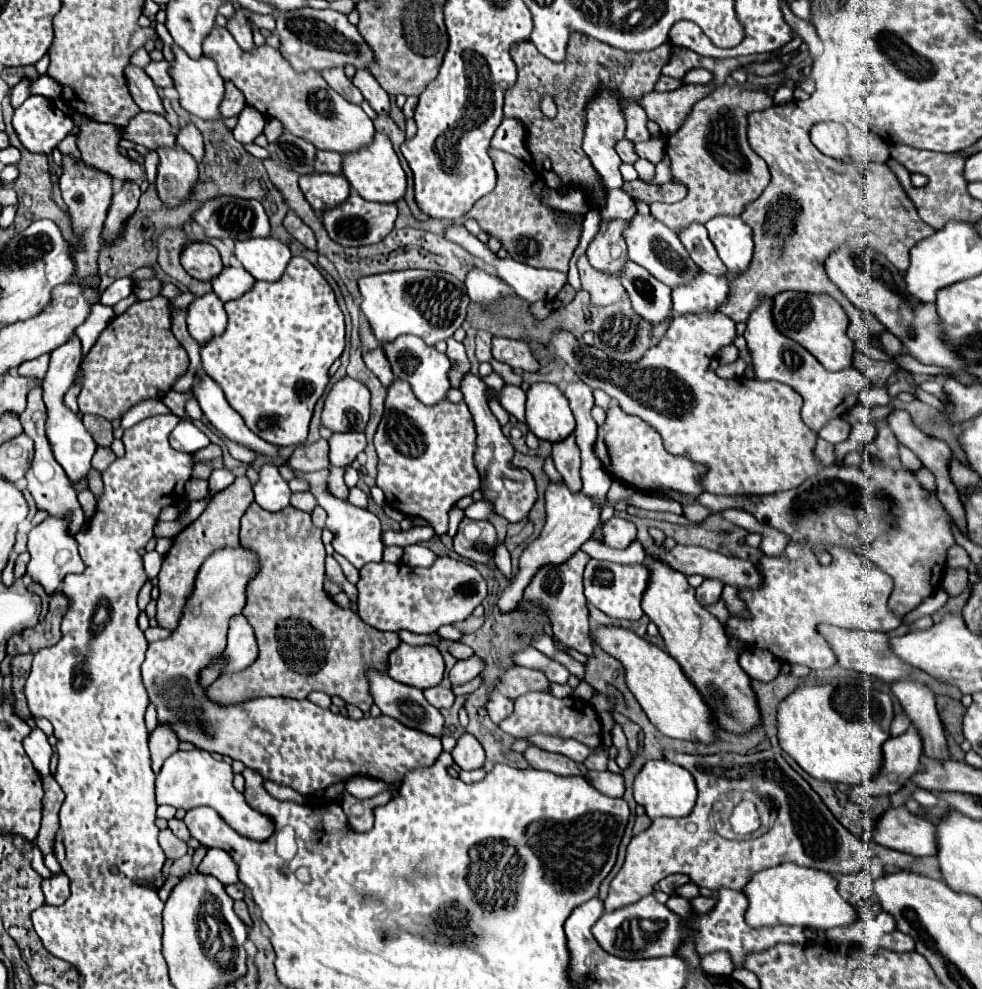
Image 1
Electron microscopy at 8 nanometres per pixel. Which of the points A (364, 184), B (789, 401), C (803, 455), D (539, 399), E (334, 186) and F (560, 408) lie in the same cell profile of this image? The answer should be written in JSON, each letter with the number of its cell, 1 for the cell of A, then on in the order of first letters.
{"A":1,"B":2,"C":2,"D":3,"E":4,"F":3}

